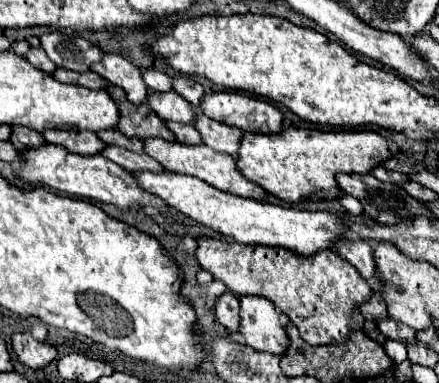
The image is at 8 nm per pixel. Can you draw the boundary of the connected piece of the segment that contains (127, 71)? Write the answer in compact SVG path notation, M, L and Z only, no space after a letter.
M104 54L104 60L92 66L92 72L104 76L114 86L126 90L132 104L144 104L148 98L148 86L144 84L142 70L118 54Z

